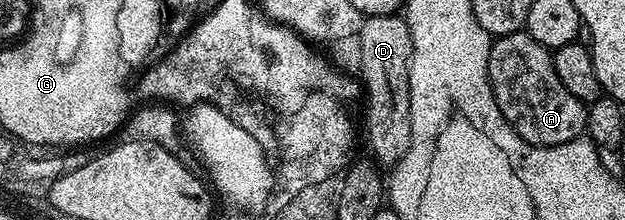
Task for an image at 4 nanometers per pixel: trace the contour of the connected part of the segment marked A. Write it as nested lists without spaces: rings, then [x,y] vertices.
[[[526,32],[496,37],[489,52],[489,80],[497,108],[505,120],[534,146],[556,146],[580,137],[587,129],[587,106],[561,84],[553,68],[552,51]]]

